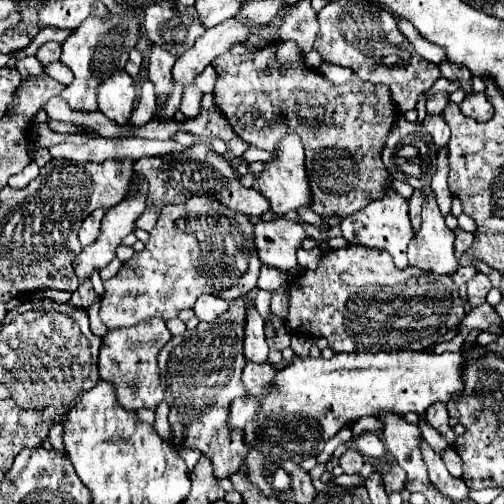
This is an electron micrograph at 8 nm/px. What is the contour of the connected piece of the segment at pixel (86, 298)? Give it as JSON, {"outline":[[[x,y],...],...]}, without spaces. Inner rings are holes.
{"outline":[[[83,281],[83,283],[79,285],[79,289],[71,293],[71,301],[69,301],[69,303],[71,303],[73,307],[89,309],[97,299],[99,299],[99,295],[93,291],[91,281]]]}

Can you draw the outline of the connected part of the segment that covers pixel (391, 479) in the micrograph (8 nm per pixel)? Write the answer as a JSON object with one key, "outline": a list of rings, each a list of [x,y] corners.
{"outline":[[[393,467],[391,473],[383,475],[383,483],[385,483],[387,493],[403,491],[403,487],[405,487],[405,471],[401,467]]]}

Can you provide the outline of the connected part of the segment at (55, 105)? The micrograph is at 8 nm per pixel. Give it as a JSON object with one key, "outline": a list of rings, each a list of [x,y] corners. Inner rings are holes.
{"outline":[[[53,97],[47,101],[45,105],[45,111],[51,119],[61,119],[61,121],[75,121],[81,113],[73,111],[61,97]]]}

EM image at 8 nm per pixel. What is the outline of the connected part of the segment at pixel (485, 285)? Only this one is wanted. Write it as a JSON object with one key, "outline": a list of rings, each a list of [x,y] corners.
{"outline":[[[475,273],[473,279],[467,283],[467,299],[469,299],[471,307],[477,307],[477,305],[485,303],[485,297],[487,297],[489,289],[491,289],[491,281],[487,279],[487,275]]]}

